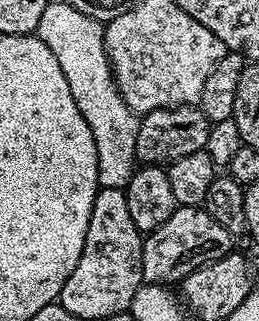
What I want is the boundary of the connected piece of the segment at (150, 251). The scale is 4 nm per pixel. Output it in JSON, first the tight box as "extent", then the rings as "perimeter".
{"extent":[142,206,235,284],"perimeter":[[[178,206],[160,228],[142,239],[142,281],[146,284],[178,284],[196,268],[212,264],[235,249],[235,239],[216,224],[202,206]]]}

